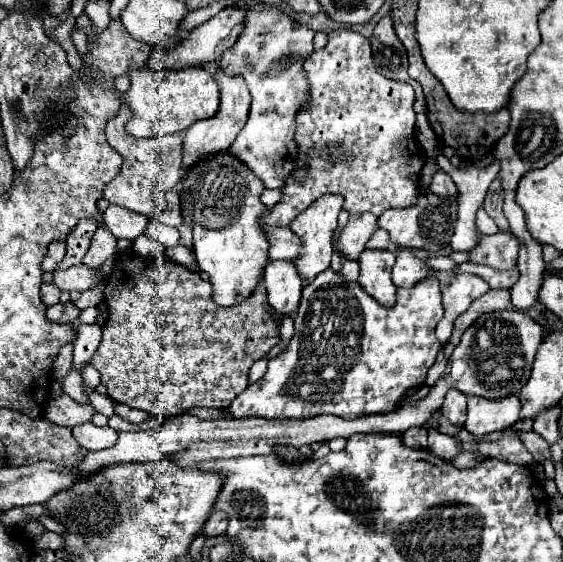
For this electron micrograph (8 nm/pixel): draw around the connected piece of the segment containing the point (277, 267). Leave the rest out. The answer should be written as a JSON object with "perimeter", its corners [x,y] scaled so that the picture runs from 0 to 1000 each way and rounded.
{"perimeter":[[[480,464],[472,472],[469,507],[476,518],[476,543],[494,568],[522,564],[536,528],[536,496],[522,482],[519,464]]]}

